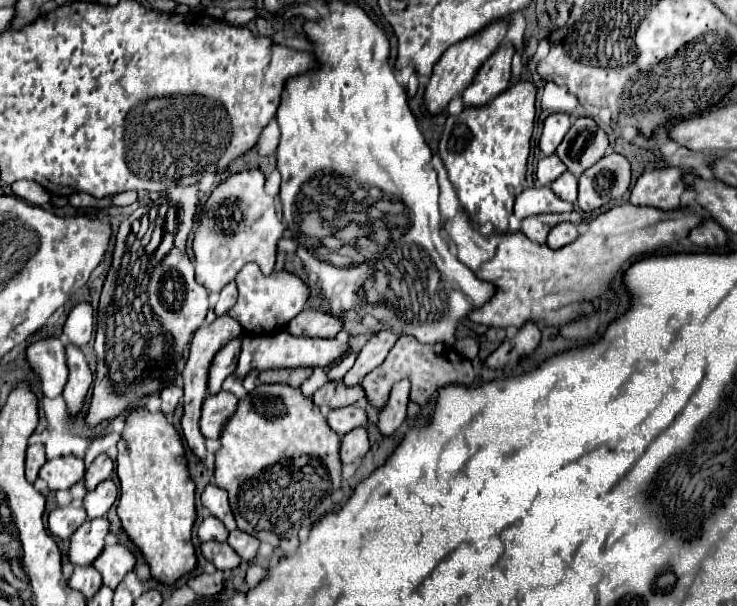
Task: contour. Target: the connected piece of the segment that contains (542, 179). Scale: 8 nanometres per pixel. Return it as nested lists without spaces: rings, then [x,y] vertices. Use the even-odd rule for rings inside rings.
[[[551,155],[551,157],[543,157],[539,163],[537,163],[537,181],[541,185],[549,185],[553,183],[559,175],[563,175],[567,171],[567,167],[563,165],[563,161],[557,157],[557,155]]]

